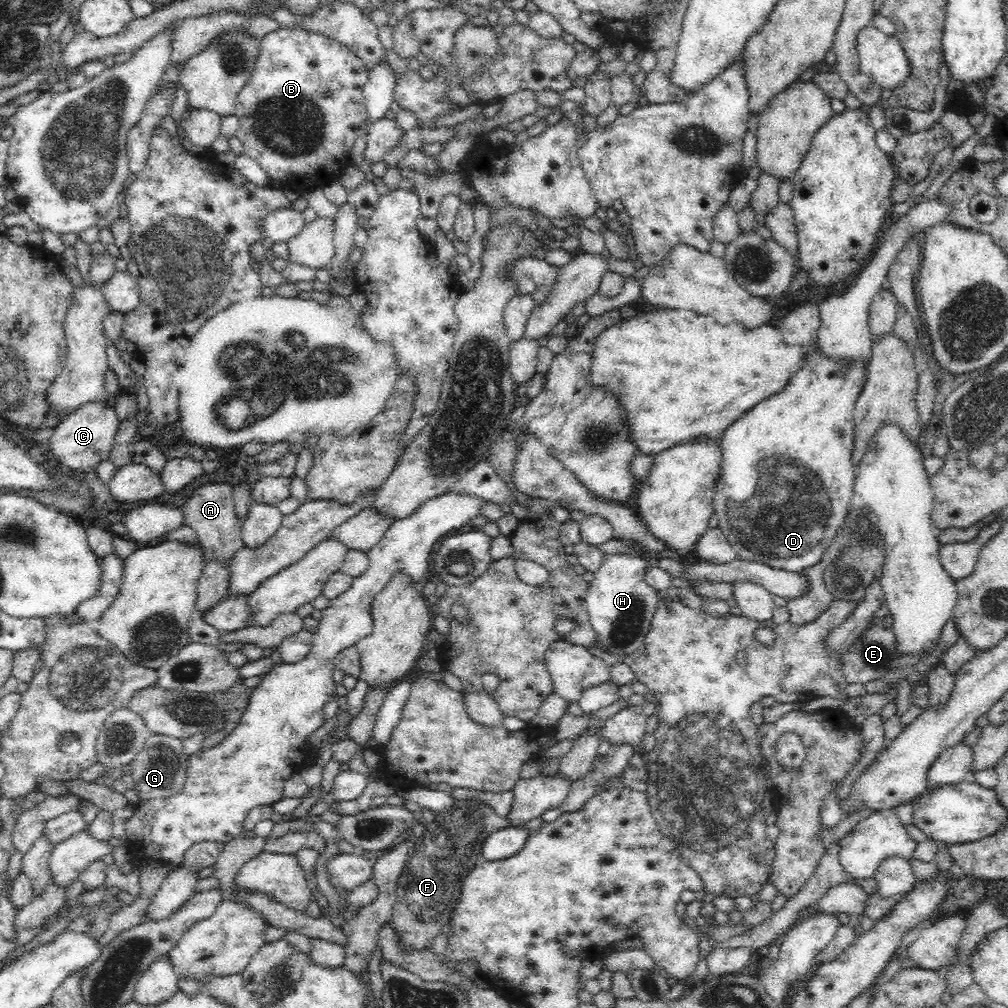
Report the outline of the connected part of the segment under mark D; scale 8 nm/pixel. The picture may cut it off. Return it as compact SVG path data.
M814 344L808 348L808 356L806 356L805 362L812 364L814 370L802 368L798 374L794 374L790 378L790 384L782 392L778 392L776 396L768 398L766 402L754 406L750 412L746 412L742 418L738 418L730 428L724 431L724 434L718 440L722 458L719 468L719 478L717 479L715 488L716 491L713 496L713 514L714 516L718 516L720 520L717 528L729 541L738 559L766 564L777 570L786 570L799 575L802 571L816 566L816 564L819 564L823 560L823 555L827 548L830 547L835 536L840 532L838 526L843 524L842 520L845 519L848 504L852 500L853 484L857 474L857 467L853 464L852 460L854 430L854 415L852 412L855 409L856 398L860 396L866 380L865 360L856 359L852 363L837 363L834 359L829 359L826 355L822 354Z

